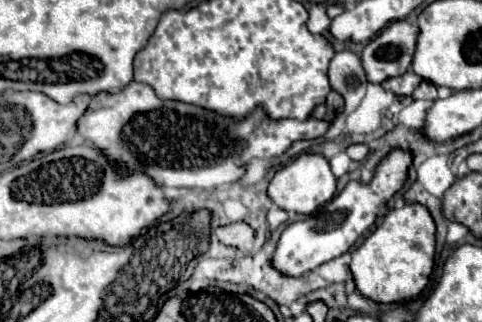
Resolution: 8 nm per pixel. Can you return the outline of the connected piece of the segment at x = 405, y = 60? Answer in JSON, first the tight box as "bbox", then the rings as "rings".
{"bbox":[361,20,417,84],"rings":[[[395,20],[369,40],[361,52],[361,66],[367,80],[381,84],[395,76],[403,76],[413,60],[417,26],[405,20]]]}

